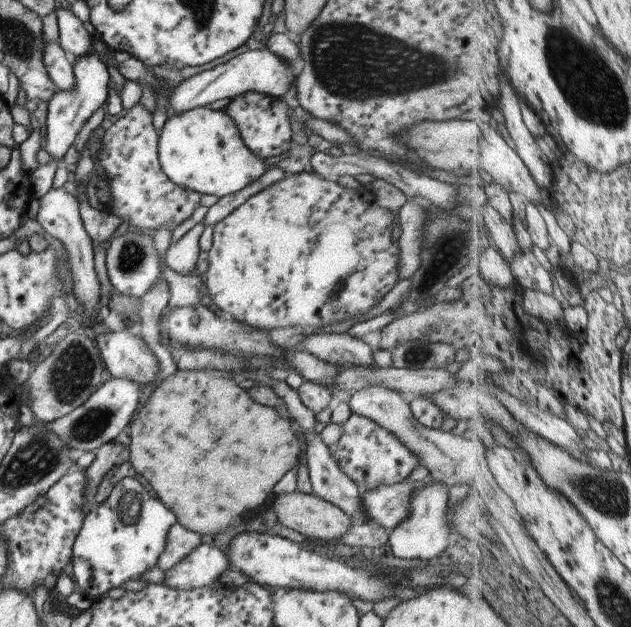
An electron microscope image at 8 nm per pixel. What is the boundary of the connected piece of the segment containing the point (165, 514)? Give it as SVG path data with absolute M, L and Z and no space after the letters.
M124 477L122 480L118 481L115 485L113 485L112 492L110 496L104 501L104 503L100 503L95 505L95 508L88 513L85 517L84 523L81 527L80 533L78 537L76 537L76 541L74 541L74 545L72 545L72 573L74 575L72 578L78 582L80 585L80 589L82 589L81 593L86 600L100 601L102 597L105 597L110 591L110 589L114 589L114 587L120 587L123 583L126 583L128 579L137 579L144 573L144 571L148 571L148 569L152 569L152 567L156 566L158 563L158 557L160 557L160 553L164 551L164 547L166 547L166 539L168 539L168 531L172 529L172 525L177 522L176 515L171 509L168 509L158 498L157 496L152 497L146 488L144 488L138 480L132 477Z

